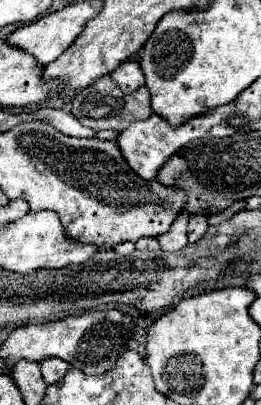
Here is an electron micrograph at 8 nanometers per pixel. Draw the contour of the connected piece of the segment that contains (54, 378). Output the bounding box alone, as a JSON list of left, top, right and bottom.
[39,359,71,383]

